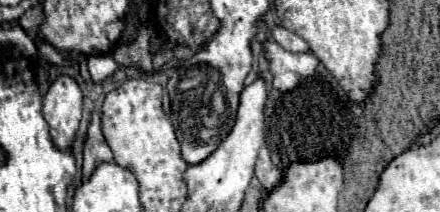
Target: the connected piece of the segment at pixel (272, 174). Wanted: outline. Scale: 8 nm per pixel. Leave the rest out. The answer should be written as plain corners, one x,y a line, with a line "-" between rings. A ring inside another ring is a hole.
263,146
259,150
259,158
257,158
257,164
255,164
255,176
267,192
271,188
275,188
275,184
281,180
281,172
271,164
271,156
269,156
267,146

